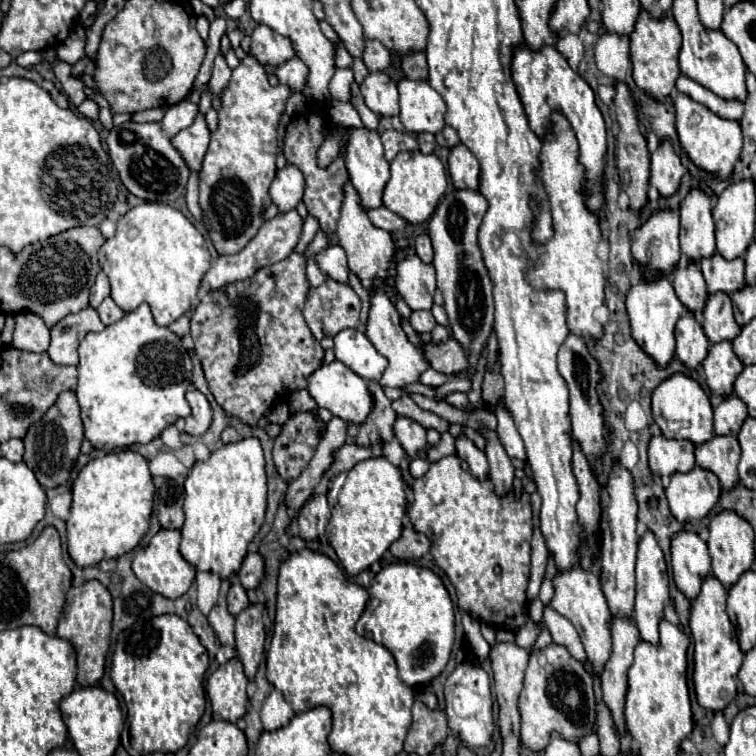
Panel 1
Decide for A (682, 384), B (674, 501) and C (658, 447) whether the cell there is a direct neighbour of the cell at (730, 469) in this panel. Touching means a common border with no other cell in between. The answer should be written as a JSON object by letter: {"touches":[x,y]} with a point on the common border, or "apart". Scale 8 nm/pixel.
{"A":{"touches":[706,441]},"B":{"touches":[712,473]},"C":{"touches":[694,455]}}

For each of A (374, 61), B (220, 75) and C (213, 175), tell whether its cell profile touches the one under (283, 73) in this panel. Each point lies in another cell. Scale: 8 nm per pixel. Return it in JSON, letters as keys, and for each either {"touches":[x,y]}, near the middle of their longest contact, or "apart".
{"A":"apart","B":"apart","C":{"touches":[286,86]}}

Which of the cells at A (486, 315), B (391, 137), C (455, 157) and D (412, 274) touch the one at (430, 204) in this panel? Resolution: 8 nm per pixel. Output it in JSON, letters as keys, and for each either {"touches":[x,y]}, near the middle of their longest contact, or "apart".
{"A":{"touches":[436,207]},"B":{"touches":[404,151]},"C":{"touches":[448,177]},"D":"apart"}

